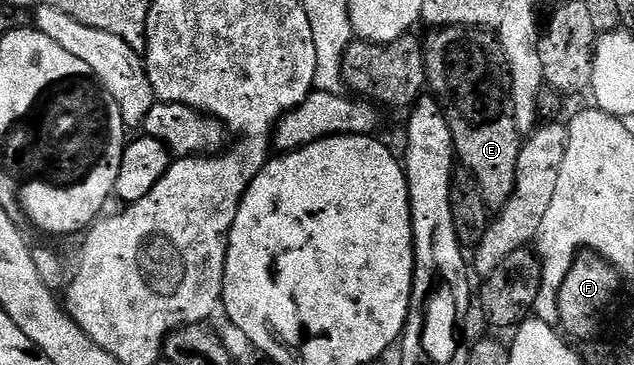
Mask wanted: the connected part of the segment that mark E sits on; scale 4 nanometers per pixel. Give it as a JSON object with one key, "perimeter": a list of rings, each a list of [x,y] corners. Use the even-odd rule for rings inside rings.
{"perimeter":[[[436,27],[427,33],[427,40],[425,36],[421,44],[424,68],[427,71],[426,87],[437,101],[440,112],[445,114],[458,163],[477,182],[488,209],[502,209],[515,189],[517,158],[521,147],[521,133],[515,129],[515,120],[511,117],[509,107],[509,92],[504,87],[503,50],[498,39],[482,27]]]}

